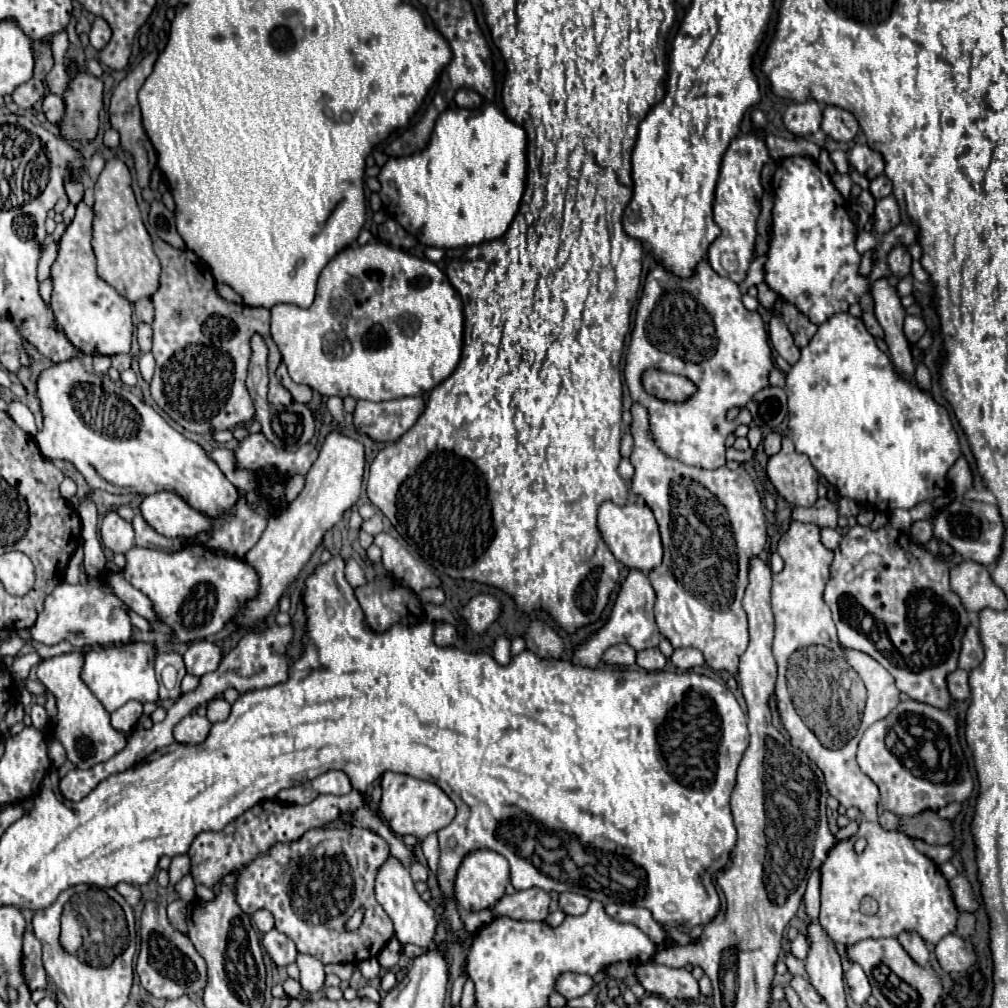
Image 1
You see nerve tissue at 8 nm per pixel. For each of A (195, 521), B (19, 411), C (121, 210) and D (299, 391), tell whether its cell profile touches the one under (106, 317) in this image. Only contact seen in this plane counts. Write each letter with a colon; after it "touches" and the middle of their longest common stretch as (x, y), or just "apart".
A: apart
B: apart
C: touches (95, 264)
D: apart

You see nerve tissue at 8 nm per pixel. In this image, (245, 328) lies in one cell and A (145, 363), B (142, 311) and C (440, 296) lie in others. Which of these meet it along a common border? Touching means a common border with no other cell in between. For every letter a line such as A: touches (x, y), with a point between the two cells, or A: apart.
A: touches (154, 367)
B: touches (153, 310)
C: touches (272, 337)

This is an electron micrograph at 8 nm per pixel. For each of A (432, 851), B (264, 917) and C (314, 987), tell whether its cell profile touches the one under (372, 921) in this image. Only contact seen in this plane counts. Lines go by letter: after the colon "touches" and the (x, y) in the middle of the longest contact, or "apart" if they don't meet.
A: apart
B: touches (269, 911)
C: touches (312, 956)

